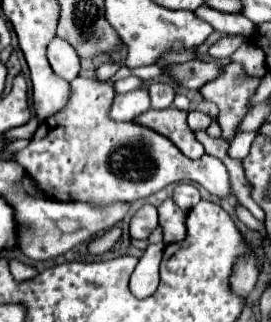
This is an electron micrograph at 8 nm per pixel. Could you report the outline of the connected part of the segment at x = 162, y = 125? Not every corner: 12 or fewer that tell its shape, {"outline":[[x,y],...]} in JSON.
{"outline":[[150,109],[136,123],[166,135],[190,159],[204,155],[186,111]]}

